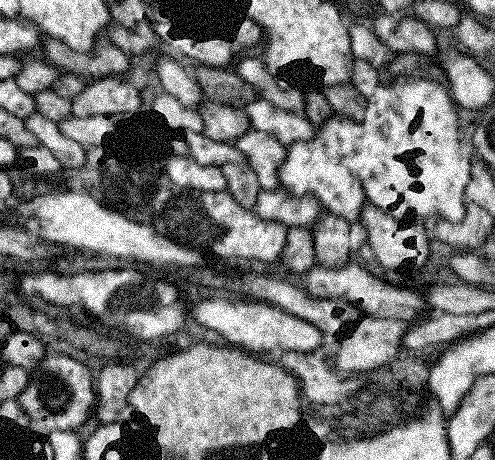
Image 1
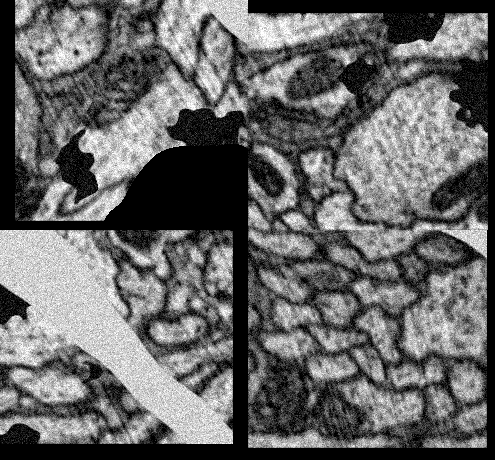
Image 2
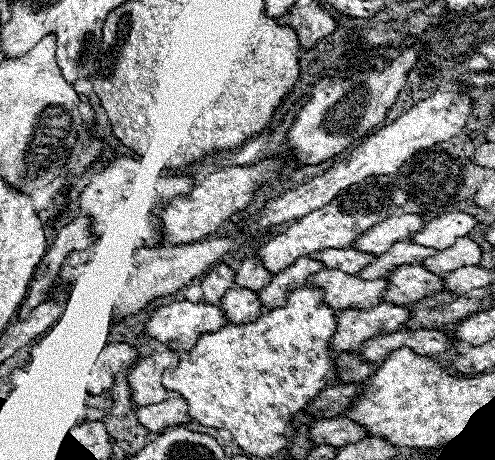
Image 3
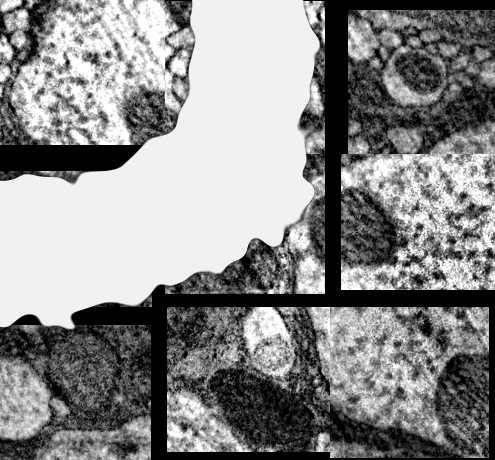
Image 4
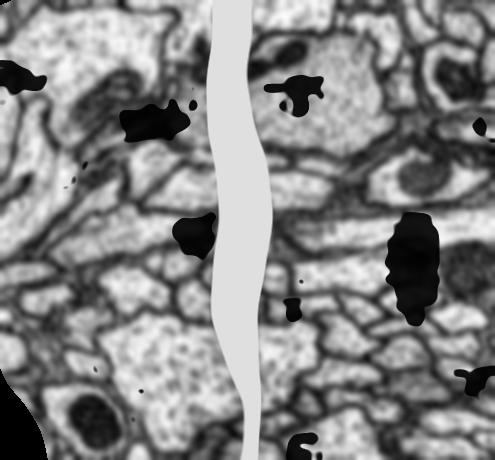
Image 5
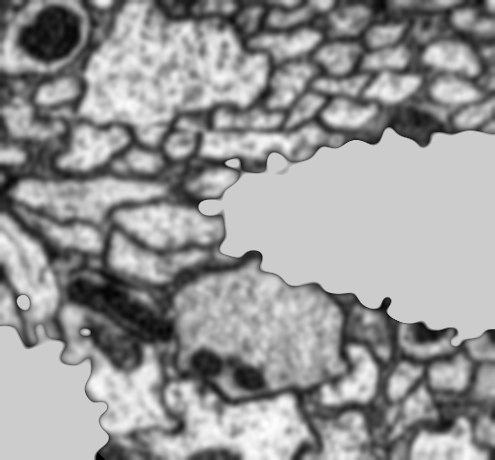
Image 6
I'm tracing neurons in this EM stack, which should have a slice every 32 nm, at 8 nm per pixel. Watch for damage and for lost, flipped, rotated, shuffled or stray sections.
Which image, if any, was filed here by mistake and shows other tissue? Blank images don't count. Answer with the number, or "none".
4

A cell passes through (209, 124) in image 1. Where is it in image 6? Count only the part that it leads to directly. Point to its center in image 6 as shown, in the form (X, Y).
(339, 59)

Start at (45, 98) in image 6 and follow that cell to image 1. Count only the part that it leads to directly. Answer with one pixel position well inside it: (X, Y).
(483, 190)

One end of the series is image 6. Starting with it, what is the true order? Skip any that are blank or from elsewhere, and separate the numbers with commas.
6, 5, 3, 2, 1

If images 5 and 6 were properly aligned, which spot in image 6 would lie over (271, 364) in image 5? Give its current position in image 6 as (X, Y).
(220, 64)

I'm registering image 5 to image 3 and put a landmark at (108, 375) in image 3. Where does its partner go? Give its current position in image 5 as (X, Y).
(49, 306)

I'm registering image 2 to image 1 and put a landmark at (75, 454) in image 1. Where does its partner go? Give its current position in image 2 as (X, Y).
(313, 229)

